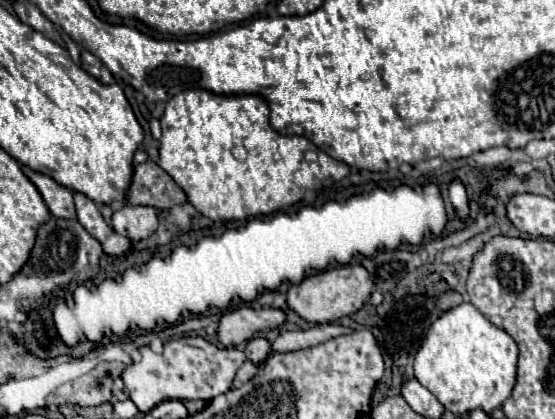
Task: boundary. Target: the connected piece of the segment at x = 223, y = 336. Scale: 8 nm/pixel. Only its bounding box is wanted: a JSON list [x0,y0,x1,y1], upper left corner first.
[218,306,286,346]

